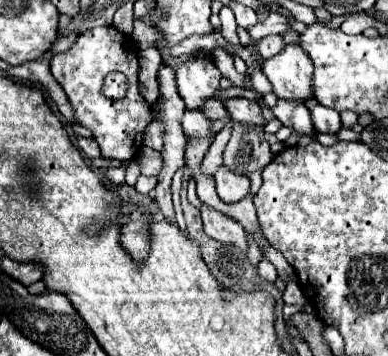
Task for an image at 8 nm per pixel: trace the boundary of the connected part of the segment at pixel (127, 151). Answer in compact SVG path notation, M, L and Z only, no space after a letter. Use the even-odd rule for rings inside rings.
M113 25L87 29L83 35L79 35L77 43L69 51L59 53L51 59L51 73L73 107L75 123L89 129L93 133L93 139L99 143L101 157L127 161L133 159L143 147L143 131L151 121L151 107L139 93L137 55L127 49L123 37L127 35L119 33ZM115 71L123 73L129 81L127 95L119 101L107 99L103 95L103 81L109 73Z

